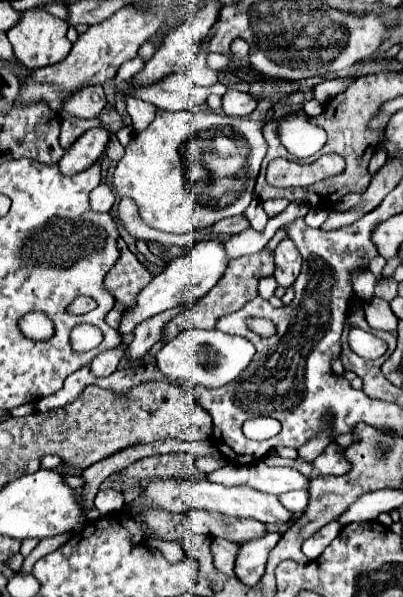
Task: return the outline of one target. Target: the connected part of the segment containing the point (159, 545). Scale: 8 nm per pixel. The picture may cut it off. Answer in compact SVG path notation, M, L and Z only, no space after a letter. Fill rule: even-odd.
M153 540L153 547L159 549L169 562L178 562L184 557L181 543L178 541Z

